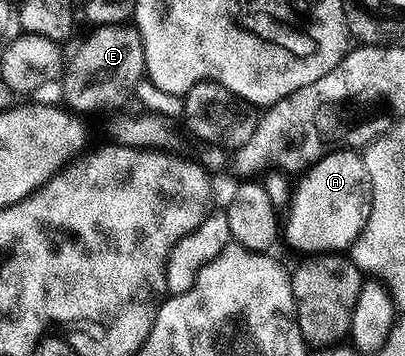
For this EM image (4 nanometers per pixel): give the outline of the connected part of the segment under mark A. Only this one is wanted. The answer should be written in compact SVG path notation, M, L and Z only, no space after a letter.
M354 150L324 154L295 183L292 200L282 218L282 238L300 256L323 256L347 251L364 231L372 208L372 189L363 157Z

